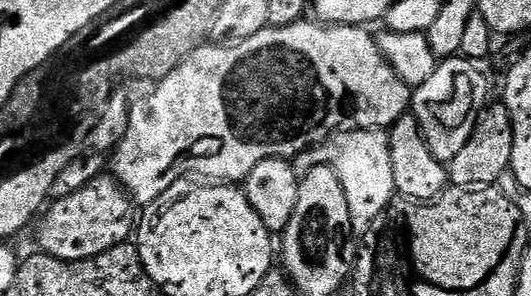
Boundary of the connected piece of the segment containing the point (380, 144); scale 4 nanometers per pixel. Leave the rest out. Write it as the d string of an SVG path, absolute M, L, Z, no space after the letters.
M382 128L372 130L353 129L337 133L329 144L311 147L308 152L309 167L331 166L337 172L348 199L349 214L355 237L366 235L368 228L393 202L396 196L392 171L389 133Z

